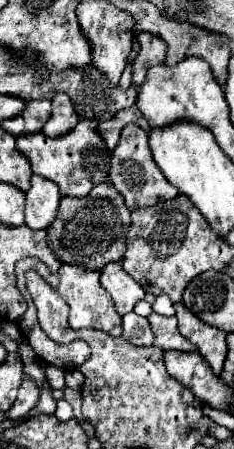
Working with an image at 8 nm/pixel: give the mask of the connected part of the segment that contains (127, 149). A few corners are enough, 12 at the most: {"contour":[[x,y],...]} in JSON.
{"contour":[[131,123],[113,151],[109,179],[127,207],[179,195]]}

